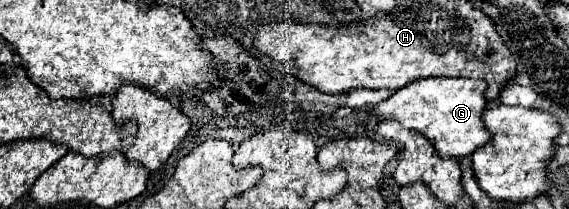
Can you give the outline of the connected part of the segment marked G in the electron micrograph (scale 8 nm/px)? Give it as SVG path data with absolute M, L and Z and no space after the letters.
M422 78L400 88L394 96L374 106L372 112L378 116L378 120L392 116L398 118L404 128L424 134L428 140L432 140L442 158L462 158L470 156L492 138L482 120L488 106L486 88L488 84L484 80Z

